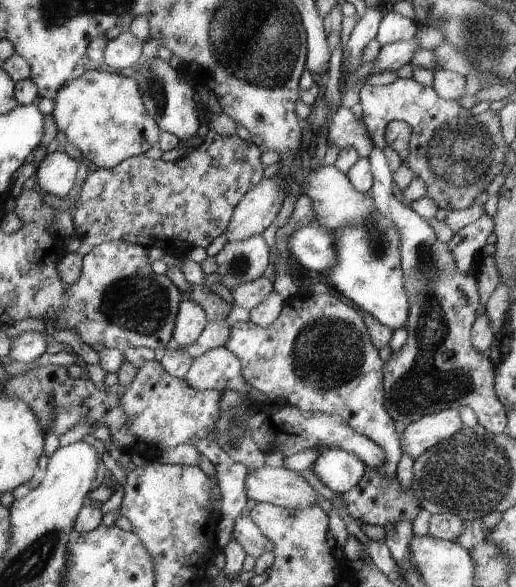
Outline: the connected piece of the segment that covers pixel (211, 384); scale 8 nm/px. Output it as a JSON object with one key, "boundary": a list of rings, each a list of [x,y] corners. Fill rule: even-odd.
{"boundary":[[[219,346],[193,358],[189,371],[182,377],[197,390],[238,391],[244,395],[252,388],[243,376],[239,357],[225,346]]]}

